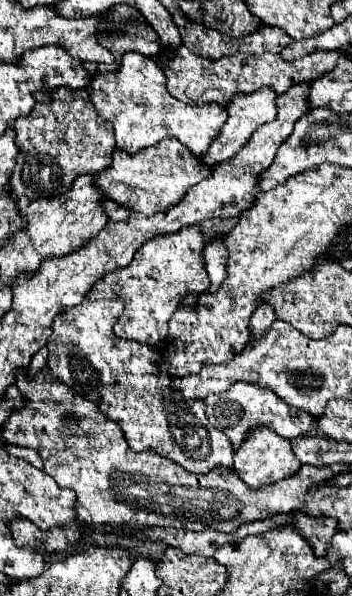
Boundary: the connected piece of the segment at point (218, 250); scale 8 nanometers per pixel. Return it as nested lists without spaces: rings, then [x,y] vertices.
[[[212,241],[206,245],[204,261],[206,261],[206,271],[210,275],[210,289],[208,291],[216,291],[222,285],[222,281],[226,277],[226,269],[224,269],[226,257],[228,257],[228,253],[226,253],[222,241]]]

